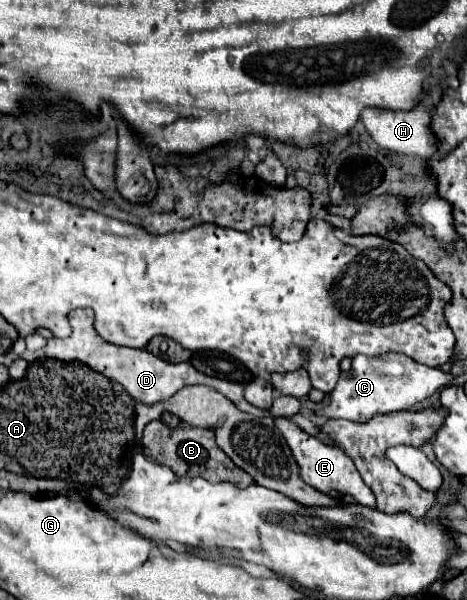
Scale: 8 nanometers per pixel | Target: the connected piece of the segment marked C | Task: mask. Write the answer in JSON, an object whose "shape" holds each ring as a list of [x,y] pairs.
{"shape":[[[389,353],[373,358],[357,355],[353,359],[351,371],[341,373],[337,387],[331,391],[331,403],[323,409],[323,415],[327,419],[343,417],[349,421],[367,421],[377,413],[405,411],[431,397],[439,387],[451,385],[451,381],[451,373],[437,367],[421,365],[403,353]]]}

